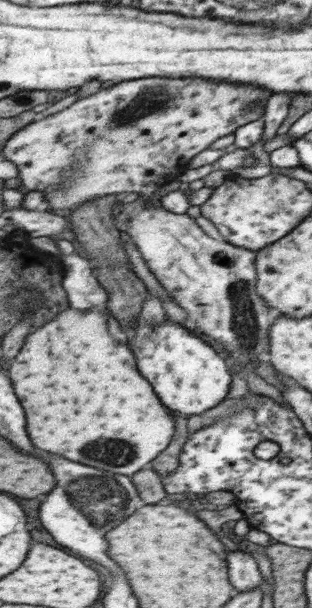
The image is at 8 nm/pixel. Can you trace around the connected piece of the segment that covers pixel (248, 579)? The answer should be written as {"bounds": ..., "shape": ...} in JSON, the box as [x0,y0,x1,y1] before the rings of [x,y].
{"bounds":[227,548,263,592],"shape":[[[243,548],[228,551],[227,558],[229,582],[238,592],[252,592],[260,588],[263,578],[250,552]]]}

